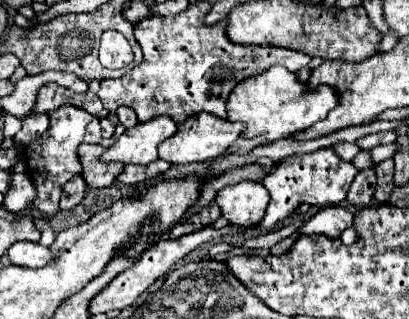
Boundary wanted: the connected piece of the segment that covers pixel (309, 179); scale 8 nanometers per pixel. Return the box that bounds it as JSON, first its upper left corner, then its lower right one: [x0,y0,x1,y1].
[258,148,358,230]

